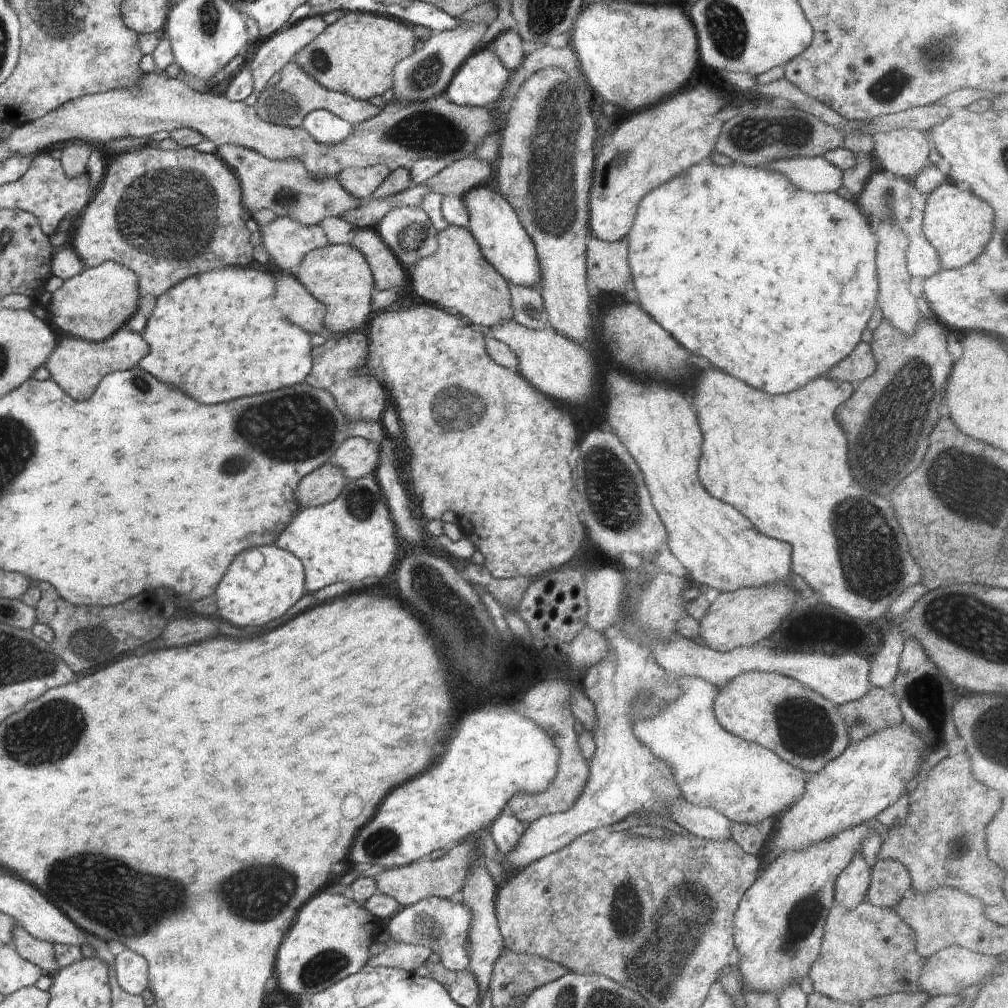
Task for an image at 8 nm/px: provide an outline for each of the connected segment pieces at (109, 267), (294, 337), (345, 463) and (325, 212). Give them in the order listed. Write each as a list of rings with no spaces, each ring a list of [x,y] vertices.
[[[105,261],[104,264],[83,270],[76,277],[66,279],[62,286],[51,294],[48,312],[52,315],[52,325],[55,329],[71,334],[74,337],[86,339],[87,341],[100,342],[116,333],[116,330],[138,310],[138,275],[126,266],[114,261]]]
[[[225,266],[215,271],[185,278],[157,298],[152,315],[147,319],[141,333],[142,338],[149,342],[150,354],[141,361],[139,367],[148,374],[154,375],[154,378],[160,382],[175,386],[175,389],[190,394],[194,400],[205,405],[218,404],[218,402],[226,402],[226,400],[234,400],[234,398],[242,398],[242,396],[252,396],[252,394],[264,394],[270,390],[278,390],[278,388],[286,388],[286,386],[294,386],[294,384],[302,382],[310,374],[313,363],[311,350],[314,346],[310,344],[309,333],[303,331],[298,325],[290,323],[275,307],[275,294],[274,277],[266,272],[255,271],[254,268]]]
[[[362,437],[347,438],[331,456],[330,464],[343,470],[348,480],[374,475],[379,446]]]
[[[220,145],[217,146],[217,155],[229,166],[239,183],[241,184],[241,204],[248,208],[252,213],[260,209],[268,209],[279,216],[289,216],[299,223],[310,225],[319,225],[323,218],[340,217],[348,209],[353,209],[359,205],[360,200],[351,195],[336,177],[330,177],[324,180],[315,180],[309,176],[305,166],[296,159],[286,159],[285,161],[275,161],[267,159],[258,151],[250,150],[238,145]]]

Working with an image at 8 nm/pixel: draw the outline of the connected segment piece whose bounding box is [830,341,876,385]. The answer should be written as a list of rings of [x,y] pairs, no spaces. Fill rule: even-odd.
[[[860,341],[855,349],[842,359],[842,362],[838,362],[838,366],[834,366],[834,370],[830,370],[830,378],[857,385],[872,375],[875,368],[876,361],[871,346]]]

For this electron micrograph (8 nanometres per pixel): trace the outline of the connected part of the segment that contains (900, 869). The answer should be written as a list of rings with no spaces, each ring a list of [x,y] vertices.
[[[880,859],[871,868],[871,881],[865,900],[874,906],[895,910],[902,895],[910,888],[909,870],[901,862]]]

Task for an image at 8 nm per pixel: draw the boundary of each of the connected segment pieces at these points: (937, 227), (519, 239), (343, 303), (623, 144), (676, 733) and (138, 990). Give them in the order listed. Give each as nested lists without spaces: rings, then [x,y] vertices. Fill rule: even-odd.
[[[951,180],[937,186],[926,200],[923,212],[923,231],[928,242],[936,249],[942,269],[957,269],[976,260],[984,252],[992,236],[992,208],[982,202],[970,188],[956,184]]]
[[[486,184],[471,188],[462,196],[464,206],[467,208],[469,225],[467,229],[476,239],[482,256],[507,280],[515,285],[540,284],[541,273],[537,265],[537,252],[530,235],[524,230],[516,211],[506,202],[506,199],[497,191],[488,189]]]
[[[328,243],[313,250],[301,262],[295,277],[314,298],[327,306],[324,326],[333,336],[360,328],[374,310],[371,296],[376,288],[372,271],[363,254],[352,245]]]
[[[708,84],[684,86],[678,94],[666,97],[656,105],[633,112],[612,132],[604,142],[598,158],[595,158],[592,188],[589,194],[588,224],[590,236],[606,242],[614,242],[627,236],[634,224],[638,203],[656,186],[686,172],[688,166],[702,162],[710,156],[719,139],[723,122],[716,114],[729,103],[728,96],[718,87]]]
[[[674,676],[681,688],[681,695],[667,707],[663,707],[653,719],[633,719],[631,723],[636,738],[650,748],[660,761],[671,766],[681,796],[689,803],[713,808],[734,823],[757,825],[764,819],[776,820],[793,807],[804,794],[803,772],[784,762],[777,754],[764,746],[748,742],[730,734],[716,720],[713,704],[719,693],[718,688],[698,677]]]
[[[129,948],[115,956],[114,974],[119,987],[131,995],[141,995],[148,988],[148,962]]]

